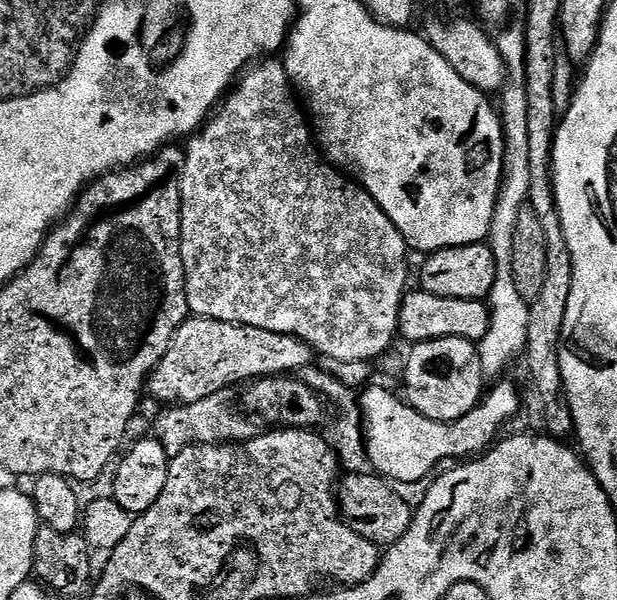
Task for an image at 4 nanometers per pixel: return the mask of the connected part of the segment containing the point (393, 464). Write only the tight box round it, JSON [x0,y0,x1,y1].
[360,381,518,485]

